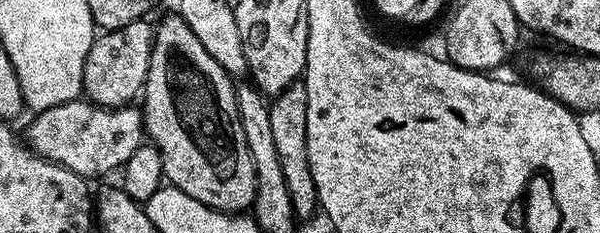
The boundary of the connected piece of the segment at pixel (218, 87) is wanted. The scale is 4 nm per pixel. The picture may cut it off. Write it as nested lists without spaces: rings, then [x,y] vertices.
[[[173,16],[164,18],[160,23],[157,22],[154,30],[154,46],[148,63],[146,84],[142,86],[140,94],[140,108],[145,136],[160,151],[162,175],[169,184],[174,185],[180,191],[184,191],[184,195],[192,195],[192,199],[200,199],[200,203],[204,203],[216,211],[231,215],[241,214],[243,211],[249,210],[254,204],[256,167],[252,167],[252,151],[248,151],[248,139],[244,139],[244,127],[240,127],[240,115],[238,114],[236,95],[234,94],[235,82],[232,80],[231,74],[226,73],[224,67],[220,67],[220,63],[216,63],[216,59],[212,59],[212,55],[208,55],[208,51],[204,51],[204,43],[200,43],[200,39],[196,39],[196,35],[192,35],[192,27],[188,27],[188,23],[184,23],[182,16]]]

